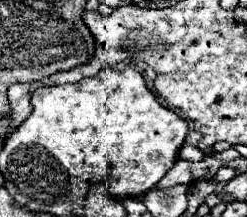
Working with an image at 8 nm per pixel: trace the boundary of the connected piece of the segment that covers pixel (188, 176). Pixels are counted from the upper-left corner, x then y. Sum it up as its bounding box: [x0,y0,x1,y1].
[155,158,193,190]

